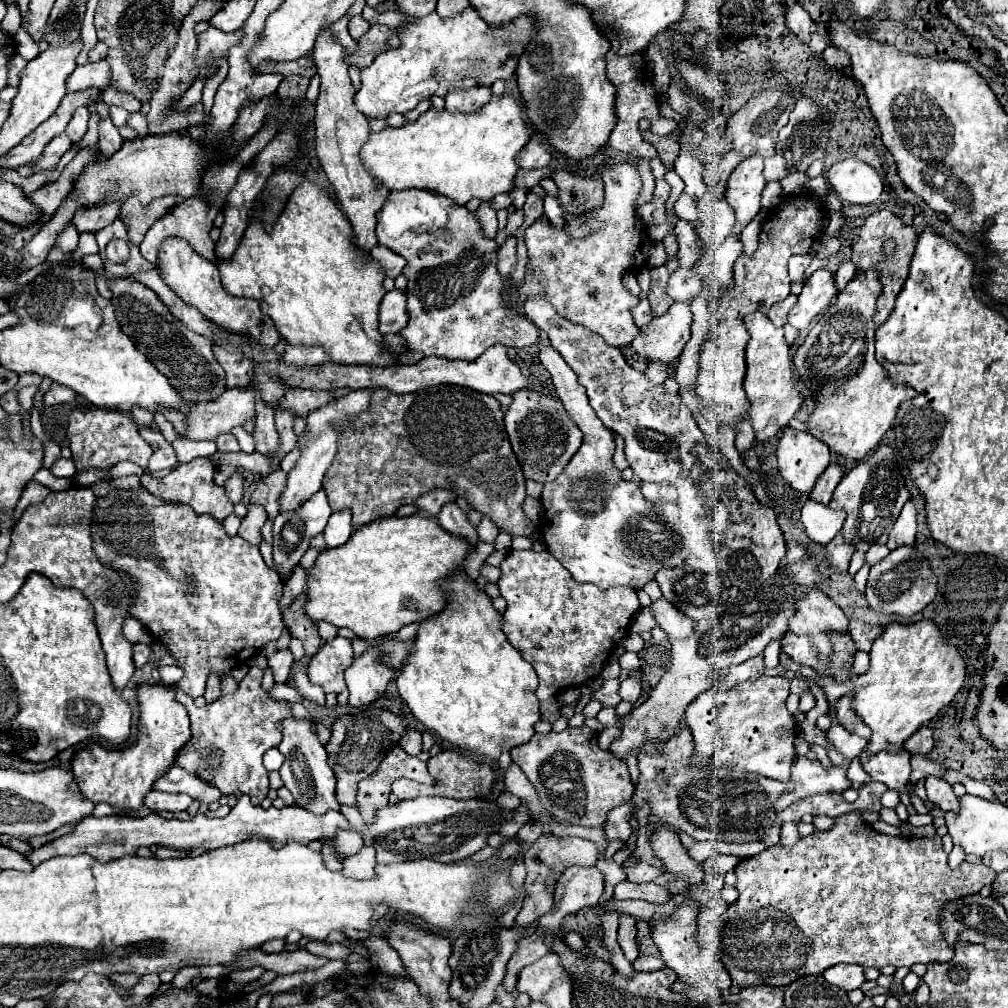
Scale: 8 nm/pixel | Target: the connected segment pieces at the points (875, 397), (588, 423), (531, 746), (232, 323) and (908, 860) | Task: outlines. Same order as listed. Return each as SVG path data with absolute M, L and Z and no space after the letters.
M870 268L868 272L858 272L846 288L836 296L834 304L818 318L810 334L806 336L804 344L794 354L794 374L798 382L804 386L802 392L806 396L816 394L816 408L810 414L806 426L808 432L814 434L818 440L824 440L832 452L838 452L852 460L862 460L870 450L874 450L884 432L892 426L892 420L898 412L898 406L904 400L912 400L916 392L908 388L908 384L896 384L896 380L888 380L884 376L884 368L874 356L874 314L876 314L876 300L880 298L880 278L876 276L876 268Z
M546 342L540 348L538 358L540 358L540 364L550 372L556 394L562 400L564 408L568 410L570 418L576 422L576 426L584 434L580 450L566 464L564 472L554 482L544 484L540 502L546 512L542 512L540 530L542 530L542 538L546 542L546 548L572 574L572 578L576 582L590 582L602 590L606 590L610 586L618 586L618 584L640 590L648 580L654 580L654 574L658 570L674 568L676 564L672 562L672 558L682 558L682 560L688 558L688 550L682 546L682 536L678 530L678 524L680 524L678 508L674 504L648 502L640 494L638 482L624 482L620 478L620 472L612 466L612 454L614 454L612 432L600 422L596 412L588 404L586 388L578 384L576 374L564 362L560 352L556 352L550 346L550 342Z
M588 726L534 734L528 744L512 748L510 756L534 784L542 804L556 818L570 824L604 826L606 814L612 808L630 802L634 796L634 784L630 782L626 764L612 752L600 748L596 732Z
M166 238L164 244L158 248L158 270L164 278L164 282L190 306L198 308L198 312L208 318L210 322L218 324L226 332L244 336L250 344L250 348L260 348L260 350L270 350L276 344L282 342L280 334L276 332L272 320L262 314L260 306L252 298L236 298L230 296L222 284L220 284L220 272L214 262L208 262L206 258L198 256L188 242L178 240L178 238Z
M848 814L834 818L834 826L826 832L816 830L814 834L810 834L808 838L802 838L796 846L792 848L782 848L782 846L772 846L766 848L764 852L744 858L740 860L740 864L734 868L736 872L736 890L738 890L738 900L734 904L728 906L728 910L724 912L724 916L720 916L720 948L718 948L718 958L722 960L722 964L726 966L732 984L734 986L756 986L756 984L766 984L766 986L778 986L784 988L790 982L810 976L810 974L822 974L826 968L836 966L840 962L844 964L860 964L860 966L874 966L874 968L882 968L882 966L912 966L916 962L922 964L930 964L930 962L950 962L954 956L954 948L944 940L942 928L940 928L940 912L944 910L944 904L948 904L952 898L964 898L968 894L976 894L980 892L982 886L992 884L992 880L996 878L996 872L992 868L988 868L986 864L970 864L970 862L962 862L960 868L952 870L948 868L948 856L942 850L942 842L940 836L932 836L932 838L904 838L904 836L886 836L886 834L878 834L874 832L870 826L862 826L858 822L850 822L848 824Z

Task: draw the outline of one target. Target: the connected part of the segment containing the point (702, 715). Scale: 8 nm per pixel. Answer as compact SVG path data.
M760 676L754 682L730 690L704 690L686 708L686 720L694 736L696 760L712 768L736 768L756 772L774 780L790 780L790 766L796 758L796 720L786 710L790 680L782 676Z

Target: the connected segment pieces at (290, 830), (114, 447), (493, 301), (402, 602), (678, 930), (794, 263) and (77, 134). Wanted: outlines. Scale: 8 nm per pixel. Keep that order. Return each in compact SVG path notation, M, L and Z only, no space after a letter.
M242 796L238 804L230 810L226 818L206 818L204 814L196 814L192 820L164 820L158 814L148 814L144 818L130 818L130 816L104 816L104 818L94 818L88 816L80 824L76 824L72 834L60 836L40 848L36 848L32 854L28 854L28 860L38 866L40 862L54 858L54 856L74 856L74 854L90 854L100 862L108 862L114 858L120 858L124 854L134 854L140 846L170 846L170 848L180 848L180 850L192 850L198 846L204 846L208 850L216 850L222 846L232 846L244 840L250 840L255 836L270 840L276 848L282 848L284 844L298 842L300 844L310 844L312 840L320 840L322 836L332 836L336 830L354 830L348 818L338 812L338 810L328 810L326 814L318 816L308 812L306 808L300 806L284 806L284 808L274 808L270 806L264 810L262 806L254 806L248 796Z
M90 406L86 410L70 410L66 414L66 438L70 440L72 460L78 472L88 468L108 468L122 460L130 460L146 470L148 460L152 456L152 448L140 438L138 426L132 422L130 414L112 412L104 408Z
M394 190L378 212L376 236L380 246L390 248L406 260L402 274L408 280L406 296L410 320L398 334L406 340L408 350L422 352L424 356L472 362L494 344L502 344L506 348L526 348L538 340L538 328L526 316L504 304L504 280L496 270L498 244L496 240L484 236L482 224L466 206L430 190Z
M414 512L406 518L380 518L356 530L344 546L328 548L318 556L308 578L306 614L314 622L328 620L334 626L346 626L364 640L394 634L402 626L432 618L446 608L446 594L440 588L440 580L462 572L464 562L472 550L472 544L442 530L438 520L434 516L428 516L426 512Z
M688 886L686 900L684 900L684 904L680 904L680 906L676 908L676 912L672 912L666 920L656 918L656 920L650 922L652 938L654 938L654 942L656 942L656 946L658 946L658 950L660 950L662 960L666 962L666 966L668 966L670 970L674 970L674 972L678 974L678 978L680 978L682 982L686 982L686 984L692 986L692 990L686 992L686 996L692 998L692 1000L696 1000L696 1002L716 1000L716 998L720 996L720 990L714 988L714 986L706 980L706 976L704 976L704 972L702 972L700 956L698 956L700 950L698 950L698 946L696 946L696 940L694 940L694 936L696 936L698 912L700 912L702 906L706 906L706 904L712 900L712 896L714 896L714 894L708 892L704 886Z
M806 254L806 256L792 256L790 258L790 278L792 282L800 282L804 278L804 272L808 268L808 264L812 262L812 256Z
M80 106L80 108L76 108L72 120L68 122L66 134L68 134L70 140L76 144L76 142L82 140L82 136L86 134L86 130L88 130L88 108L86 108L86 106Z

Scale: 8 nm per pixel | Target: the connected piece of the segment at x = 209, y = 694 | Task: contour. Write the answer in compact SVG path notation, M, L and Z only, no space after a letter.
M212 674L206 682L206 692L204 692L206 702L214 702L220 698L220 678L216 674Z

